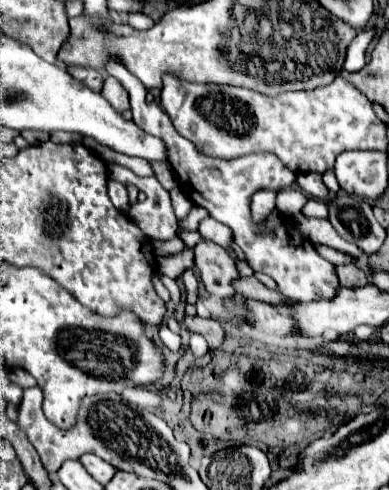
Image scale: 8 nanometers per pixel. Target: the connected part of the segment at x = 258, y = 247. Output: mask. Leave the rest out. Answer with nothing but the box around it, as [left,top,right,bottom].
[105,60,339,302]

